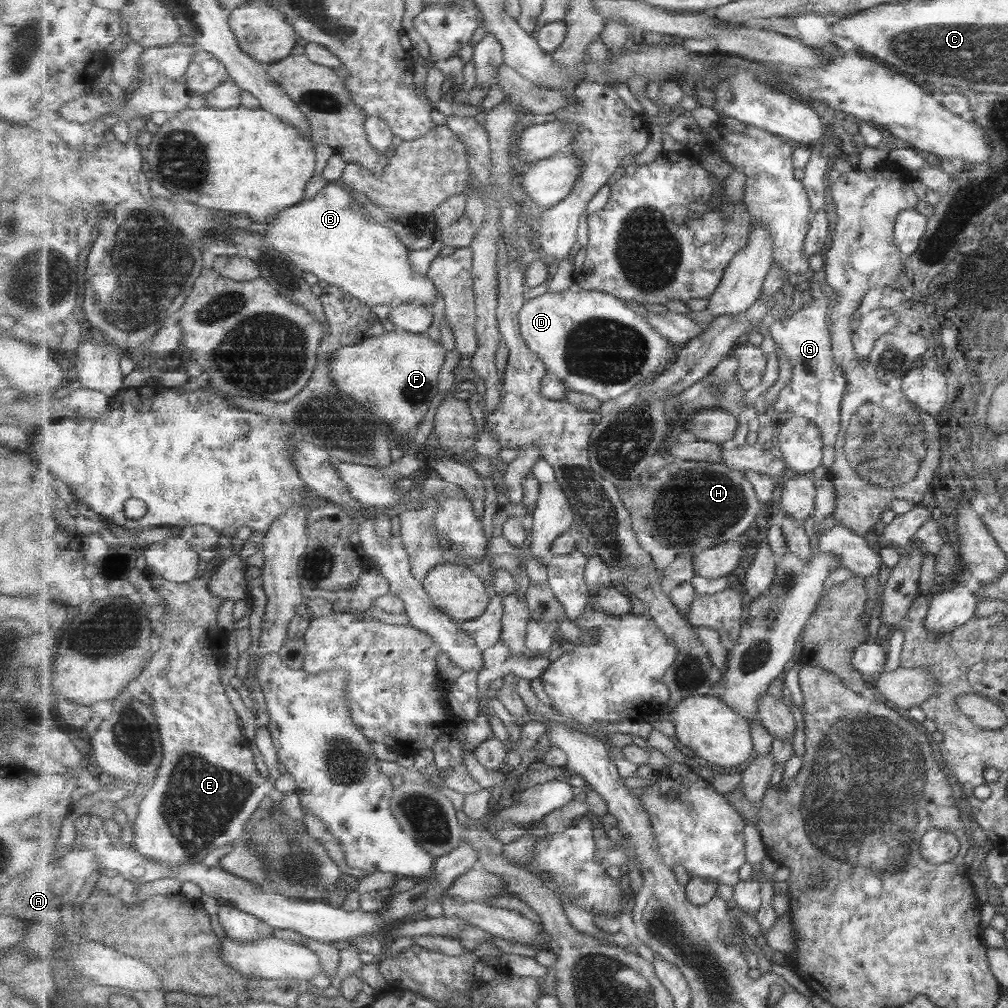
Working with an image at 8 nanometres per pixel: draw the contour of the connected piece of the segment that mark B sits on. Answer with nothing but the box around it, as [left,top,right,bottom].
[262,182,439,306]

